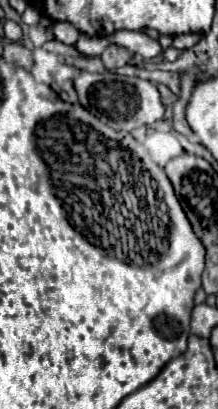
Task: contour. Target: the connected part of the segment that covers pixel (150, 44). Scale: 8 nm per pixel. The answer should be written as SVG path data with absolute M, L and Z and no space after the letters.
M116 32L108 40L120 48L130 50L132 54L140 54L144 60L150 60L160 54L160 44L144 32Z

